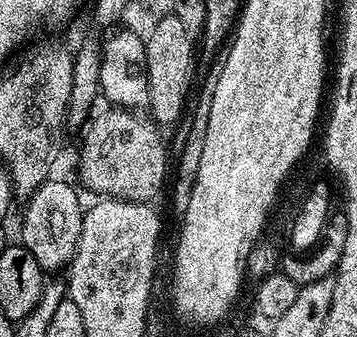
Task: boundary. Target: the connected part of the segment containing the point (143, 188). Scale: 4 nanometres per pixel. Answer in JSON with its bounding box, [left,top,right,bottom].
[80,106,170,204]

